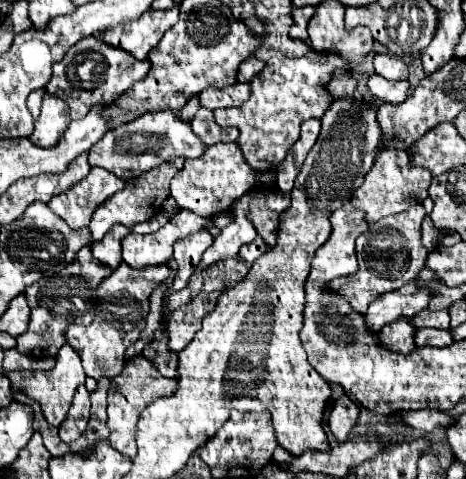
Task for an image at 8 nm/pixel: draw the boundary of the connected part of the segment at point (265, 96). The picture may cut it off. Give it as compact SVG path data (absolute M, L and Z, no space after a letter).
M328 55L326 63L316 63L310 59L272 57L270 61L266 61L266 67L260 71L260 75L250 81L250 99L240 107L216 109L214 119L220 127L238 127L240 137L236 143L240 145L246 163L254 171L272 171L298 139L300 123L312 117L320 119L334 101L322 87L330 81L336 67L348 69L346 63L342 63L342 59L338 59L336 55Z

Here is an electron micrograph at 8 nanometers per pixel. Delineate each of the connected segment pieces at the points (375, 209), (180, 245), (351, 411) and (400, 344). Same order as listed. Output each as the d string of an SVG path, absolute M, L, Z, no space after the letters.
M382 151L382 155L376 159L374 167L368 171L364 177L364 183L354 191L352 195L352 205L362 209L366 213L366 221L372 225L380 221L382 217L402 213L410 209L416 203L422 203L428 197L428 187L430 187L432 175L430 171L422 167L412 167L408 153L406 151Z
M208 231L198 235L186 235L186 239L174 243L174 255L202 255L210 245L212 235Z
M348 395L340 397L334 403L328 423L330 423L330 429L332 429L332 433L334 433L334 437L338 441L346 441L348 439L352 427L358 421L358 415L360 415L360 407Z
M400 317L398 321L382 327L382 331L380 331L382 343L386 343L386 347L394 347L396 351L414 349L416 347L414 335L416 335L416 327L412 325L412 321L408 317Z

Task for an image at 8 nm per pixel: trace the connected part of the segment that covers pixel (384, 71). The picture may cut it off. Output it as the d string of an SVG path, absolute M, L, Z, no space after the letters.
M380 53L374 57L374 69L378 75L382 75L388 81L406 81L408 79L408 67L404 61L394 59L392 55Z

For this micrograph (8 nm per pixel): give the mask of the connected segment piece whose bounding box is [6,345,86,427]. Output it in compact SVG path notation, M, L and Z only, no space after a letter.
M62 345L62 349L58 351L58 357L56 357L56 367L50 371L24 371L24 373L6 373L6 375L10 377L10 381L26 381L26 393L32 395L34 399L38 399L38 403L42 405L44 417L54 427L58 427L64 421L76 387L82 385L86 379L78 353L70 345Z

